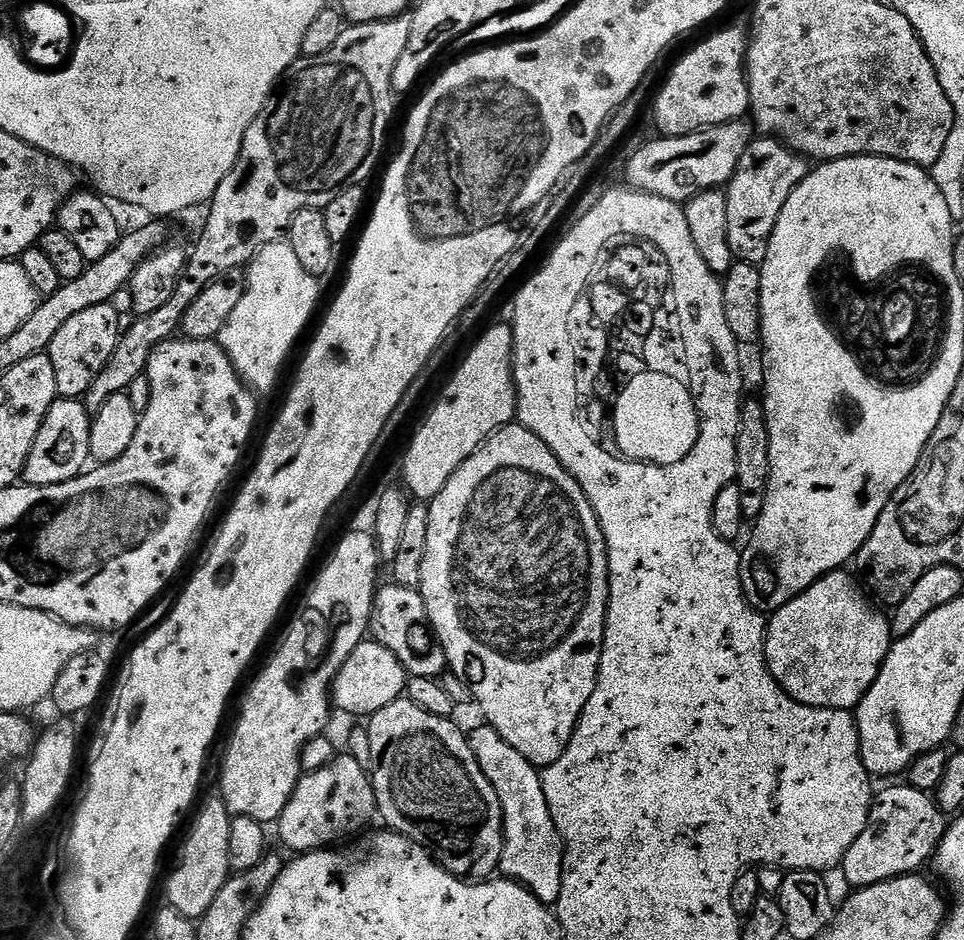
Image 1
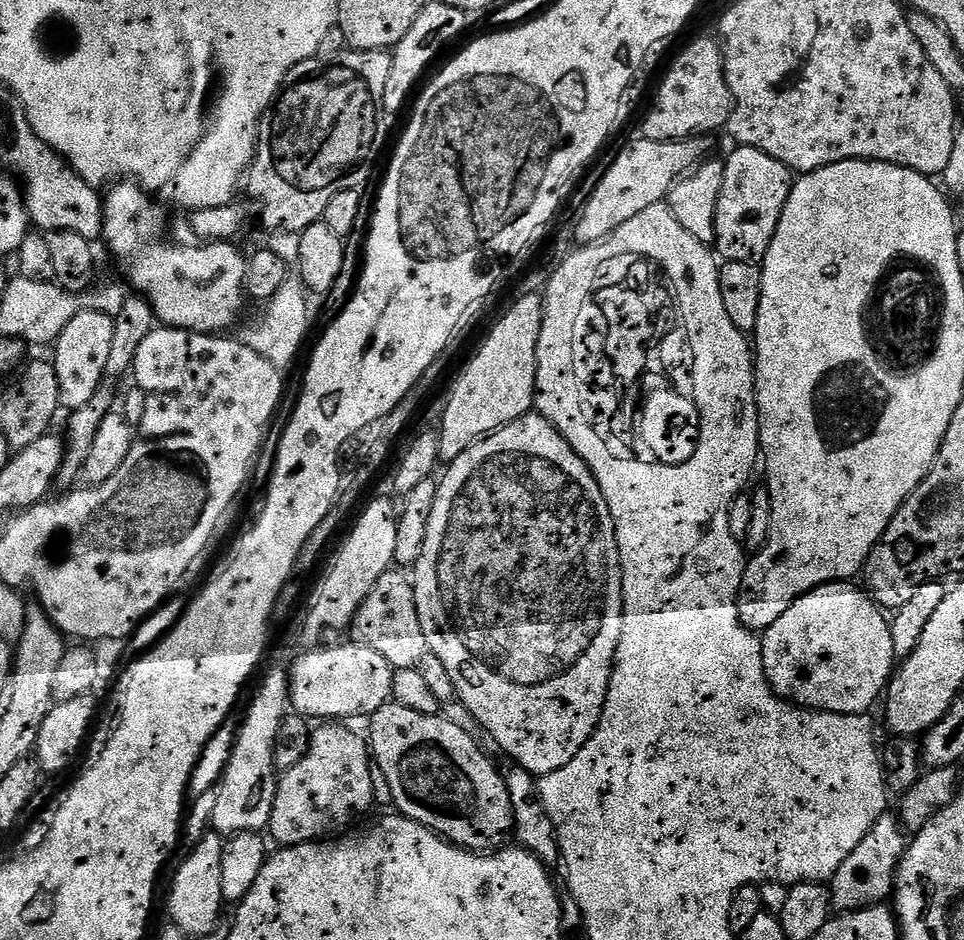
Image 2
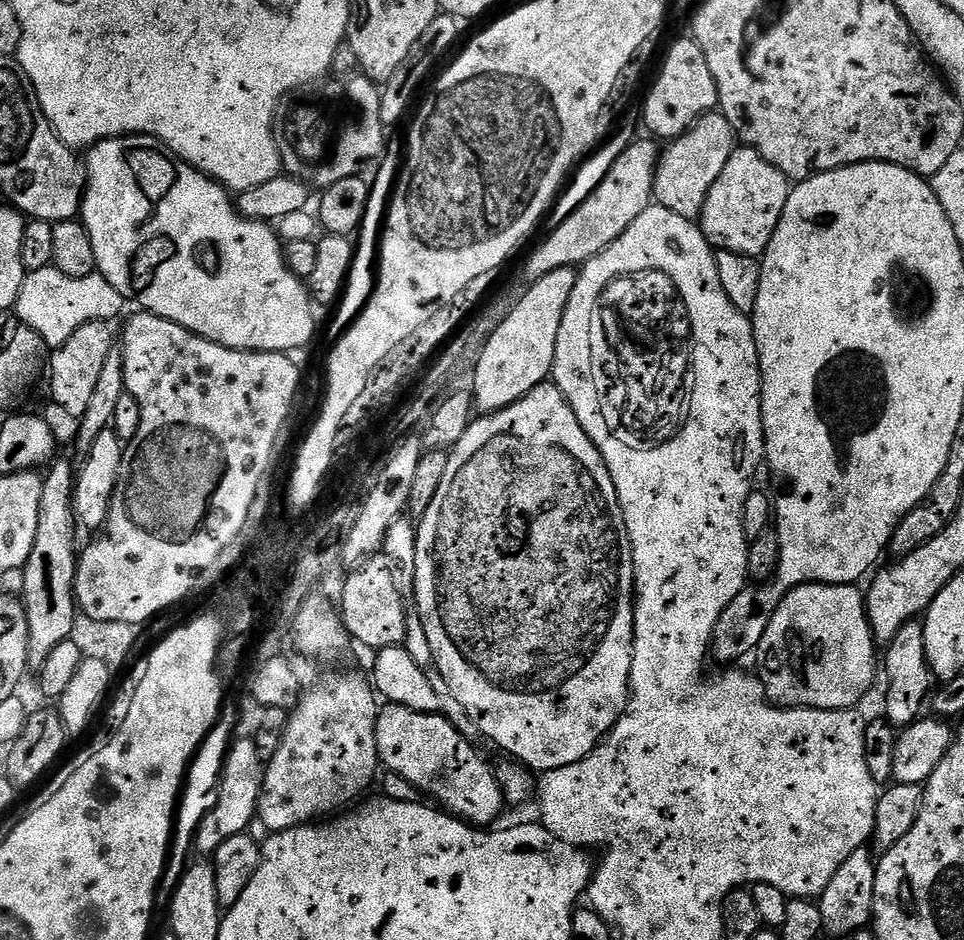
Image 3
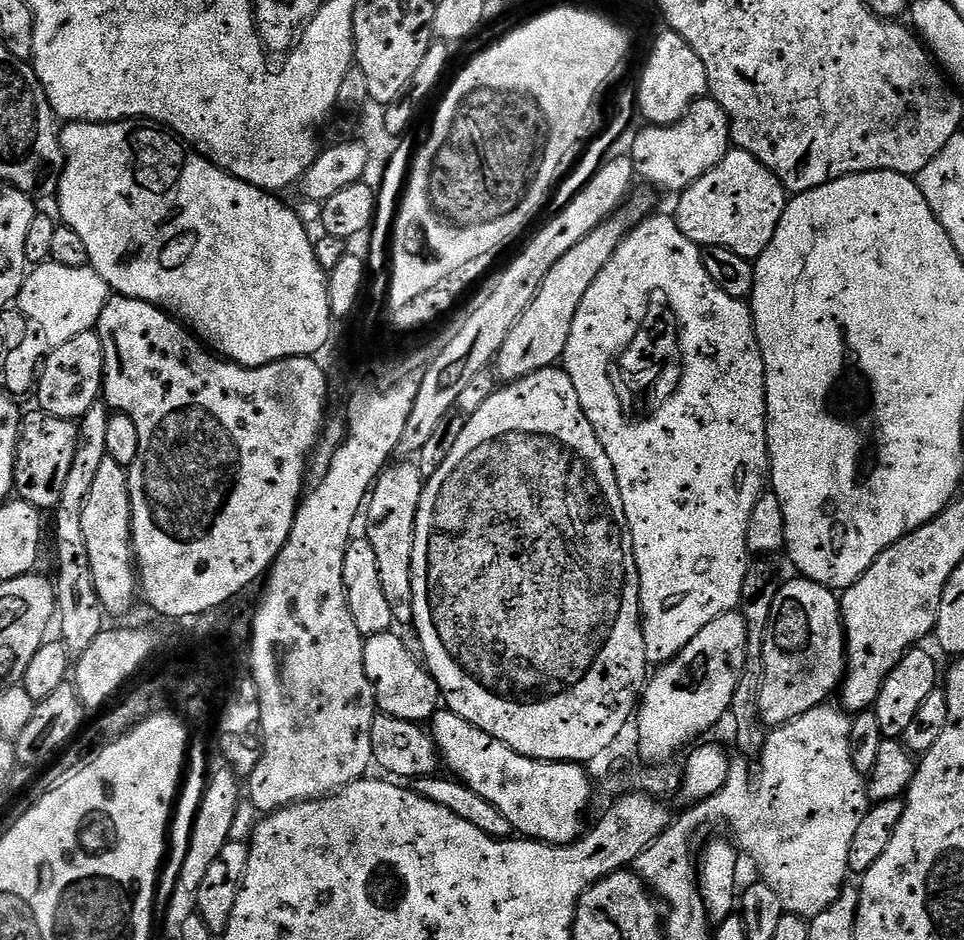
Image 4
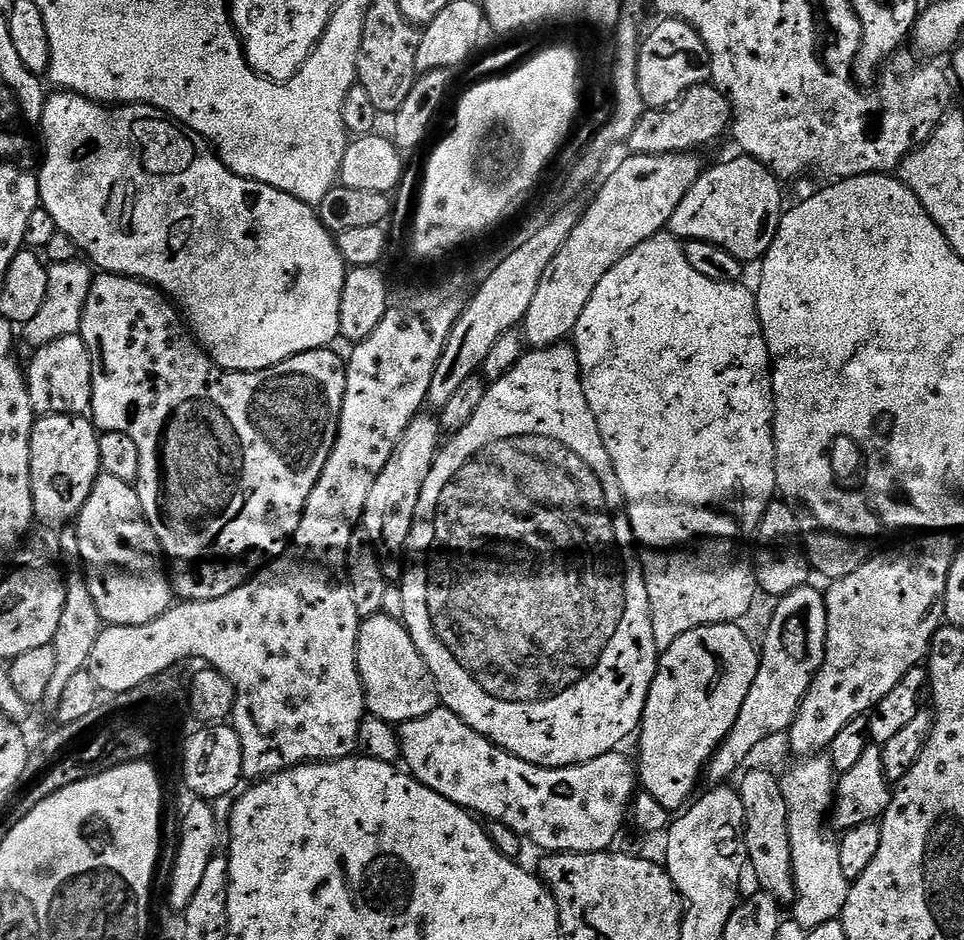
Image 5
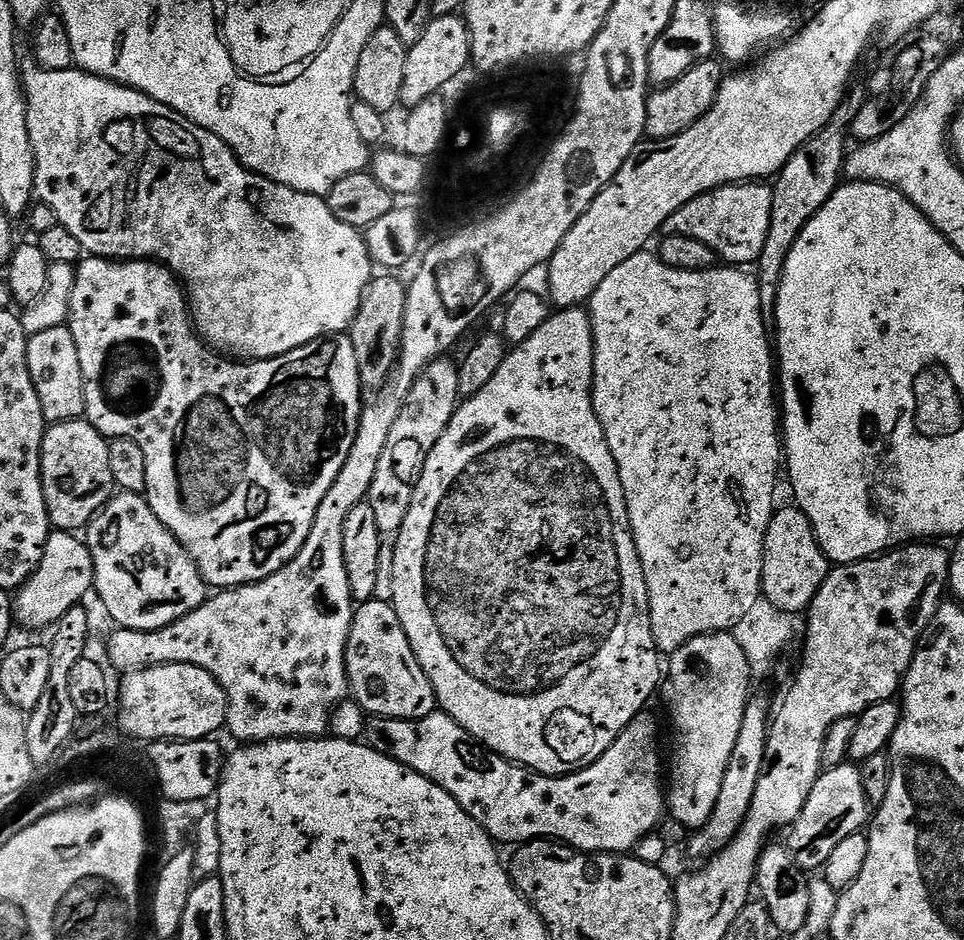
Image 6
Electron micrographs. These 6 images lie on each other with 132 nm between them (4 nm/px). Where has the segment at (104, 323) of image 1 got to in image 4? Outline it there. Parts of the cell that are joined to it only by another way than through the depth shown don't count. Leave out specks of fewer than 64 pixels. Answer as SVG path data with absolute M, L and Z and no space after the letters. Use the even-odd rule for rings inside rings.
M95 330L78 334L75 338L70 338L70 342L62 342L62 346L51 349L47 354L48 357L43 357L38 383L34 388L34 397L40 403L37 404L39 411L54 418L79 421L86 410L97 404L102 396L104 355L100 336Z

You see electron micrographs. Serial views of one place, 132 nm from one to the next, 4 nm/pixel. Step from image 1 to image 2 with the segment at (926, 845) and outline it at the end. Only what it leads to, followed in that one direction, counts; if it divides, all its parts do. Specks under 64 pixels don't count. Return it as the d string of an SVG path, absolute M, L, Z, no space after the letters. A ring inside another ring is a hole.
M886 814L878 818L878 822L870 826L870 834L866 834L866 838L862 838L862 842L854 846L850 858L846 858L846 862L842 862L842 866L838 866L838 870L832 875L830 891L833 909L841 913L856 912L860 908L885 903L893 895L896 871L909 843L909 837L899 815Z

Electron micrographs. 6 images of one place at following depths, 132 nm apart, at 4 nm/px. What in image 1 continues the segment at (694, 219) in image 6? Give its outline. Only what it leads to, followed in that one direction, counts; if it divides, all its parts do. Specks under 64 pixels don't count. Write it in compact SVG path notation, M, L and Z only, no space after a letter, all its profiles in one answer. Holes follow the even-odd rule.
M771 138L753 139L738 162L738 170L734 170L732 179L726 185L726 230L730 250L739 263L757 266L764 263L774 226L778 226L778 214L782 214L786 198L794 194L809 171L809 161L799 152L787 148L783 142Z

